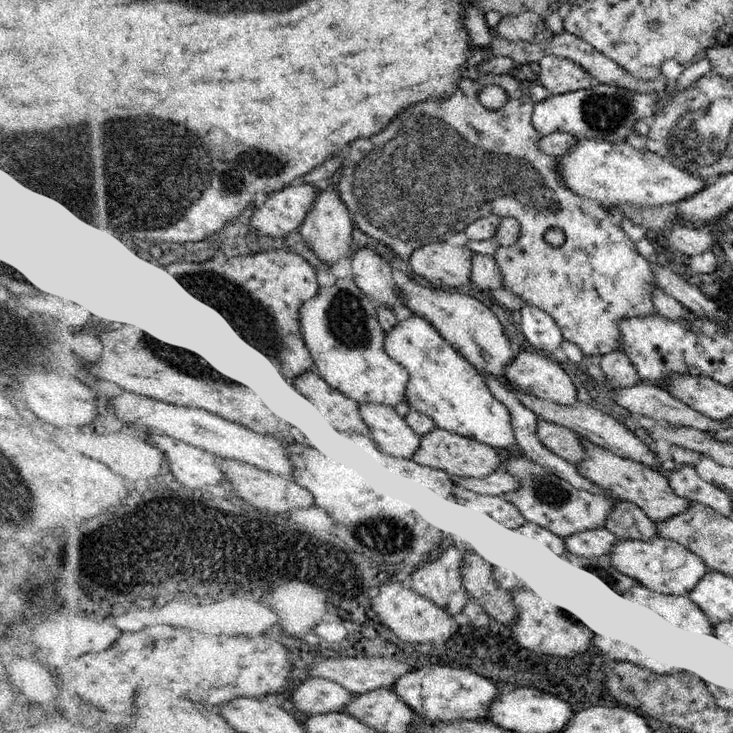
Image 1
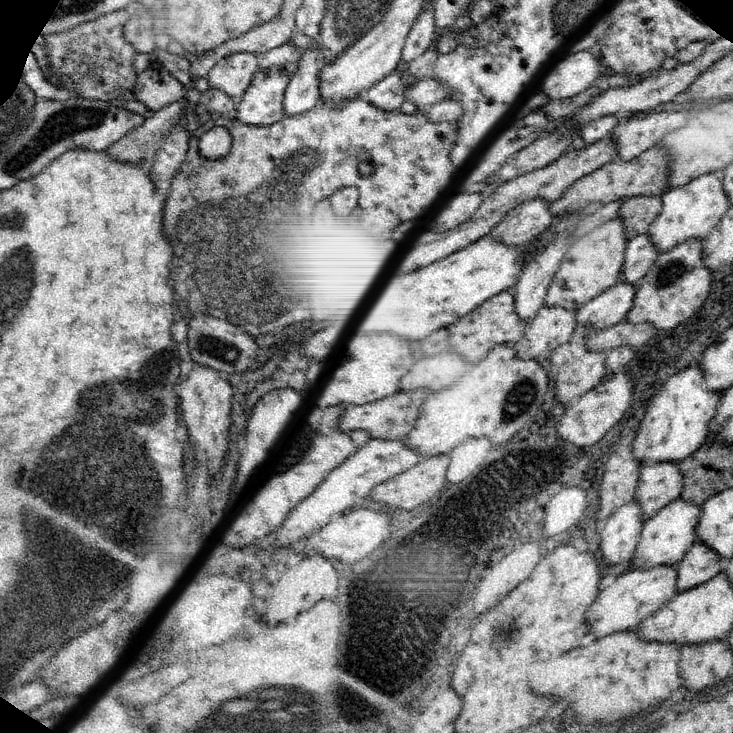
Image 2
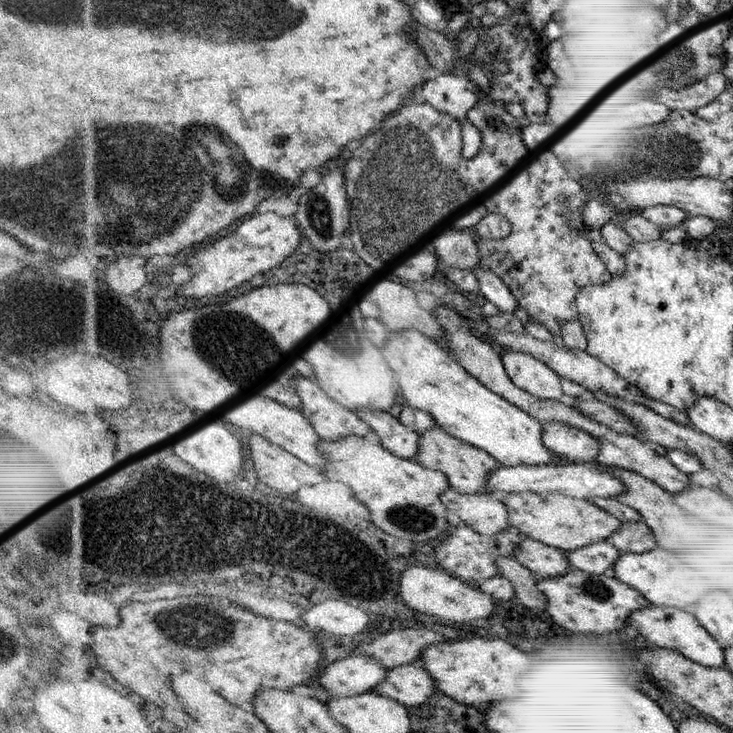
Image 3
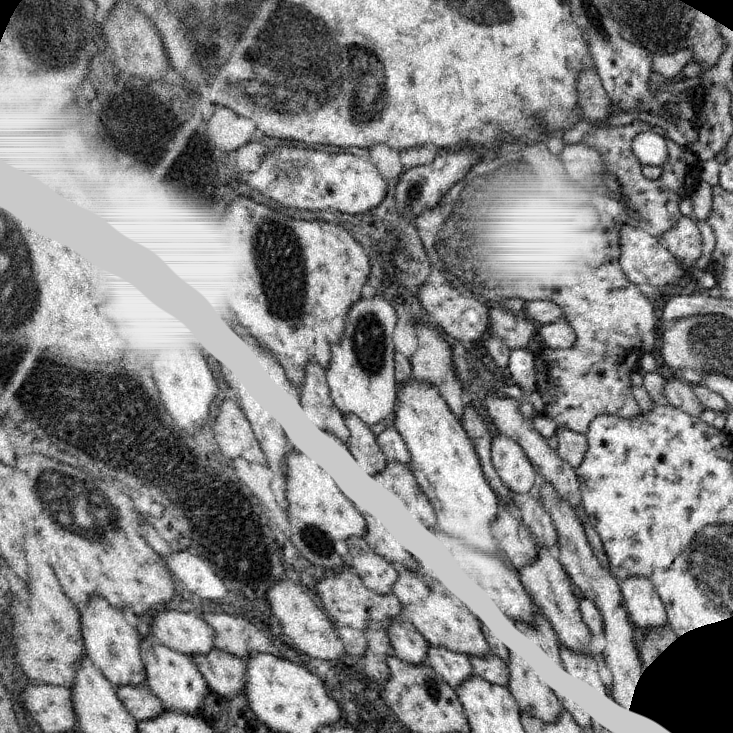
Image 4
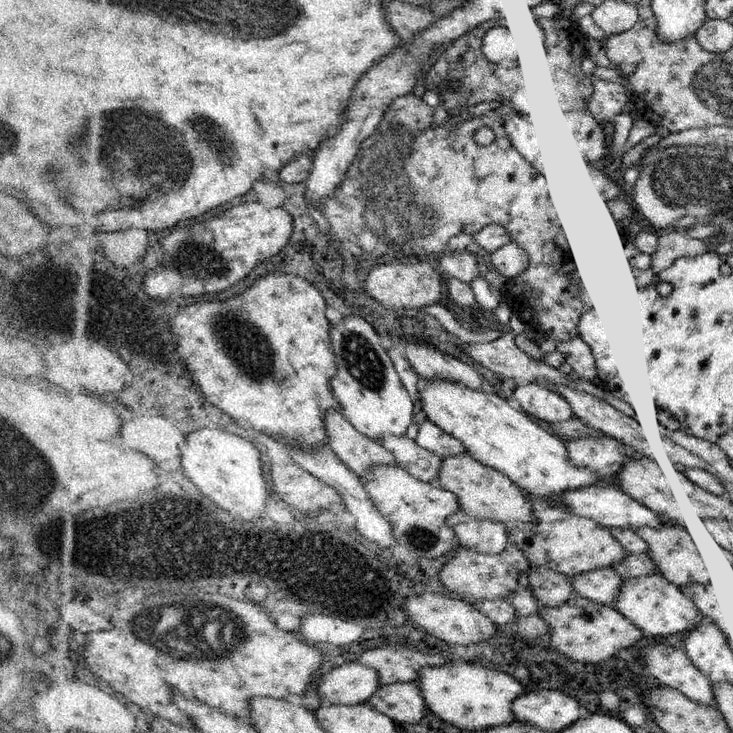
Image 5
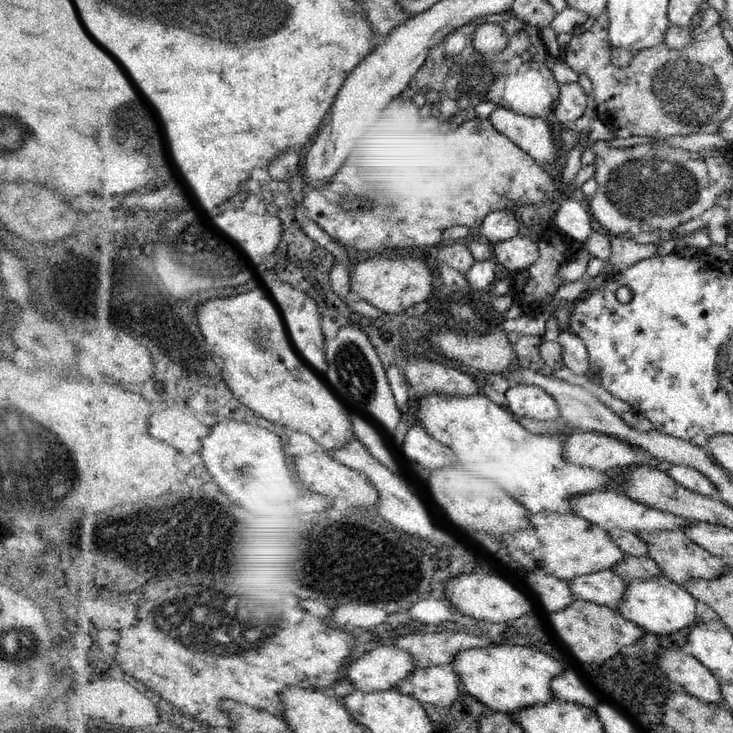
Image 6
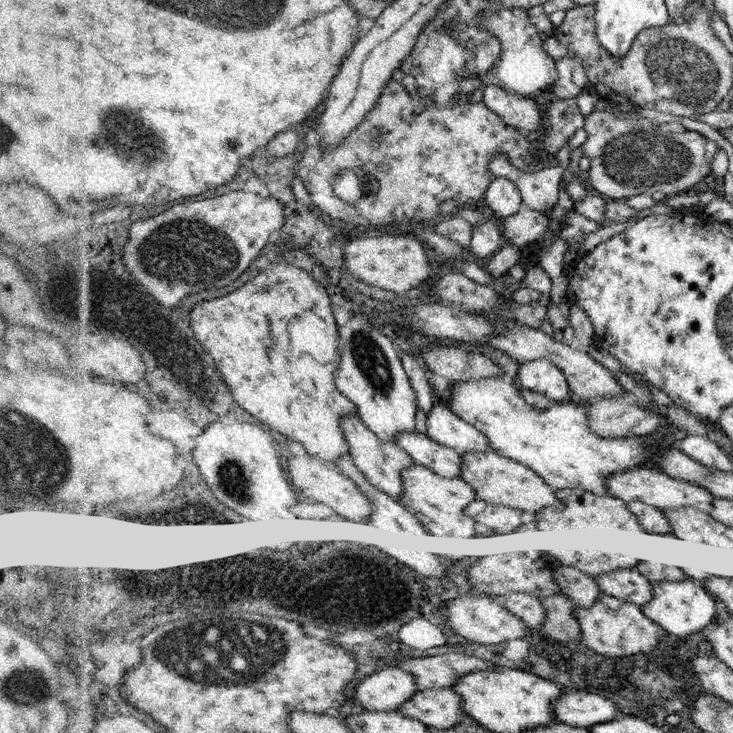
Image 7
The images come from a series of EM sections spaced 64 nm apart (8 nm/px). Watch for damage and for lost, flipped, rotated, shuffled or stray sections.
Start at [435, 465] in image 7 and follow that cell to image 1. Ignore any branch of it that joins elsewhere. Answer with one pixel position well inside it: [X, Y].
[389, 430]

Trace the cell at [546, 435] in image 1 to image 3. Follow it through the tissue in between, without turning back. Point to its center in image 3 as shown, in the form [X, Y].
[565, 441]

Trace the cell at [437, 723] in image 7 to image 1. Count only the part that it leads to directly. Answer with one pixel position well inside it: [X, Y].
[385, 711]

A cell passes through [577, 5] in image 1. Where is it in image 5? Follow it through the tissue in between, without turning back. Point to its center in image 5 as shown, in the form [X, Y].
[679, 86]

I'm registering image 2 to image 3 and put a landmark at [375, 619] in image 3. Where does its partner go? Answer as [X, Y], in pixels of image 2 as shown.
[587, 478]

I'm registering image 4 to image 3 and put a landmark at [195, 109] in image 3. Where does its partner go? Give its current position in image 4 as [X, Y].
[374, 37]

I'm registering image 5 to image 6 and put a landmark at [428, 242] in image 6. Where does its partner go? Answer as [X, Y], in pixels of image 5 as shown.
[430, 247]

